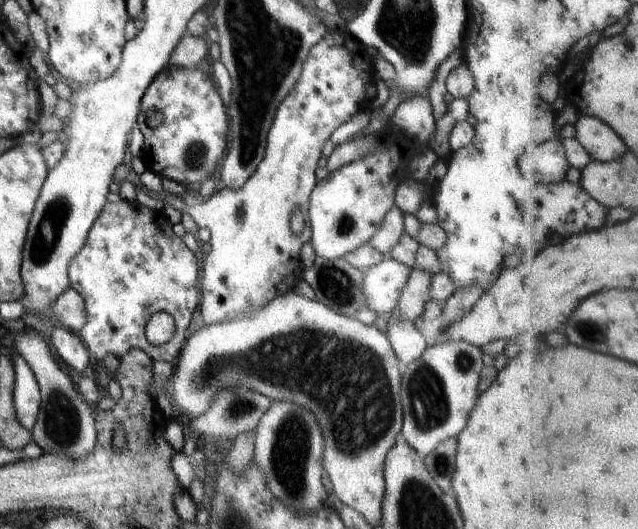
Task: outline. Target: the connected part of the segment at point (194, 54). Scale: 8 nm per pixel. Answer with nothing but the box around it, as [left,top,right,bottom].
[169,32,208,68]

